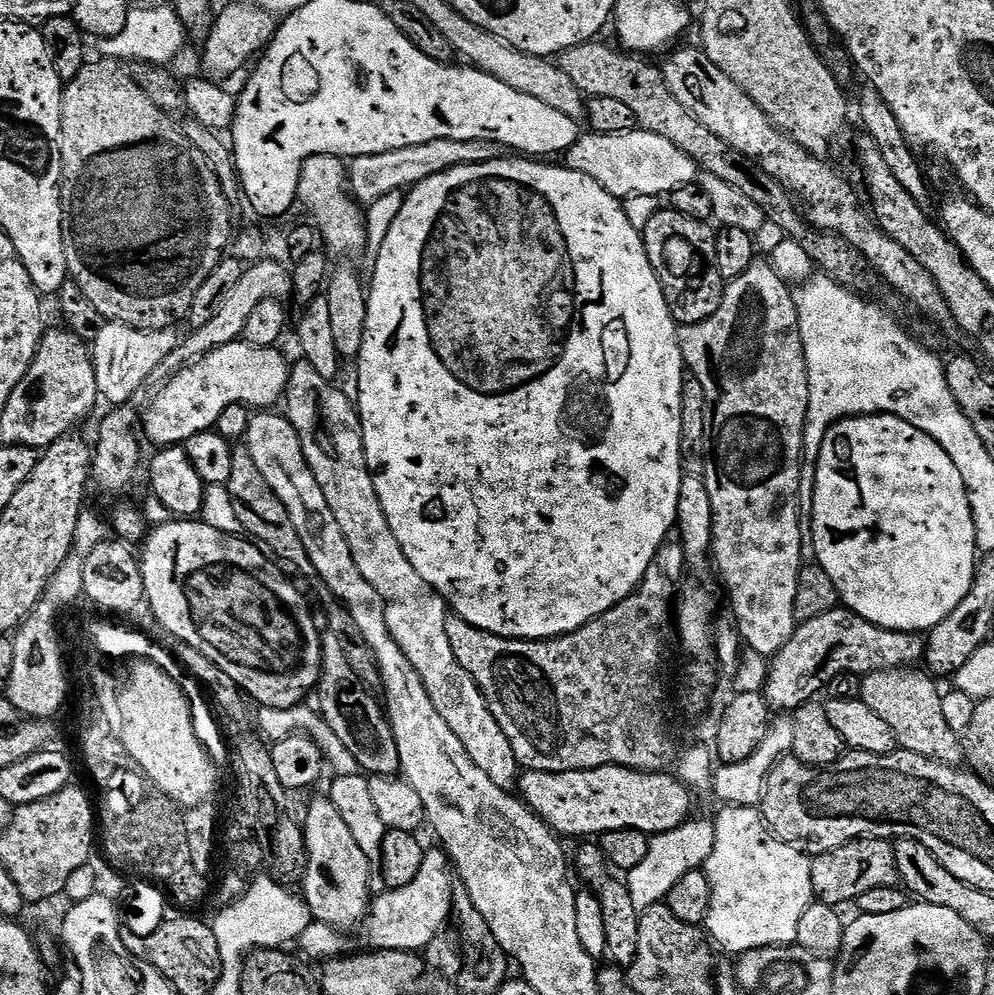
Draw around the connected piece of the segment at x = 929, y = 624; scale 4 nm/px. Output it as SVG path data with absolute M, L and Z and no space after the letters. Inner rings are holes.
M853 416L851 420L839 420L828 429L822 442L820 456L816 460L816 481L814 482L814 550L815 563L819 564L830 578L834 578L834 586L838 590L843 607L848 611L866 618L866 622L874 622L883 628L895 632L931 632L938 622L942 622L966 598L973 580L976 579L978 567L978 549L976 546L976 527L974 514L970 506L970 498L966 486L962 482L962 474L958 474L958 466L942 450L930 434L910 426L897 416Z

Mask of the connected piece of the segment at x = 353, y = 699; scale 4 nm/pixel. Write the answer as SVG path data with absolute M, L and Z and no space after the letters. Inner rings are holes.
M325 631L321 635L320 645L322 646L322 670L318 696L320 692L320 712L324 715L329 730L336 735L336 740L341 744L344 752L354 754L354 762L358 762L361 773L368 776L396 776L400 770L398 742L394 742L394 730L388 720L385 705L377 697L376 701L370 689L360 681L358 674L354 674L354 666L350 666L350 661L346 658L346 650L342 650L342 642L338 634Z

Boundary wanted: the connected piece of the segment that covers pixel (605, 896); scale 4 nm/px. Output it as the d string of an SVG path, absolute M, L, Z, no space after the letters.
M590 840L581 844L584 845L579 848L576 860L574 856L575 873L577 870L581 880L587 883L585 885L589 891L594 893L600 901L602 921L604 921L604 930L606 930L607 951L613 958L611 960L613 965L627 970L637 957L640 913L634 906L633 898L630 897L627 883L613 874L605 855L602 854L599 843Z

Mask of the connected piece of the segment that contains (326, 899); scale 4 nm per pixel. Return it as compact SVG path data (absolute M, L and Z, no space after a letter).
M330 798L316 800L302 817L305 846L308 851L308 865L302 881L302 895L312 911L313 920L321 920L341 930L363 925L368 915L372 892L373 865L362 854L350 826Z

